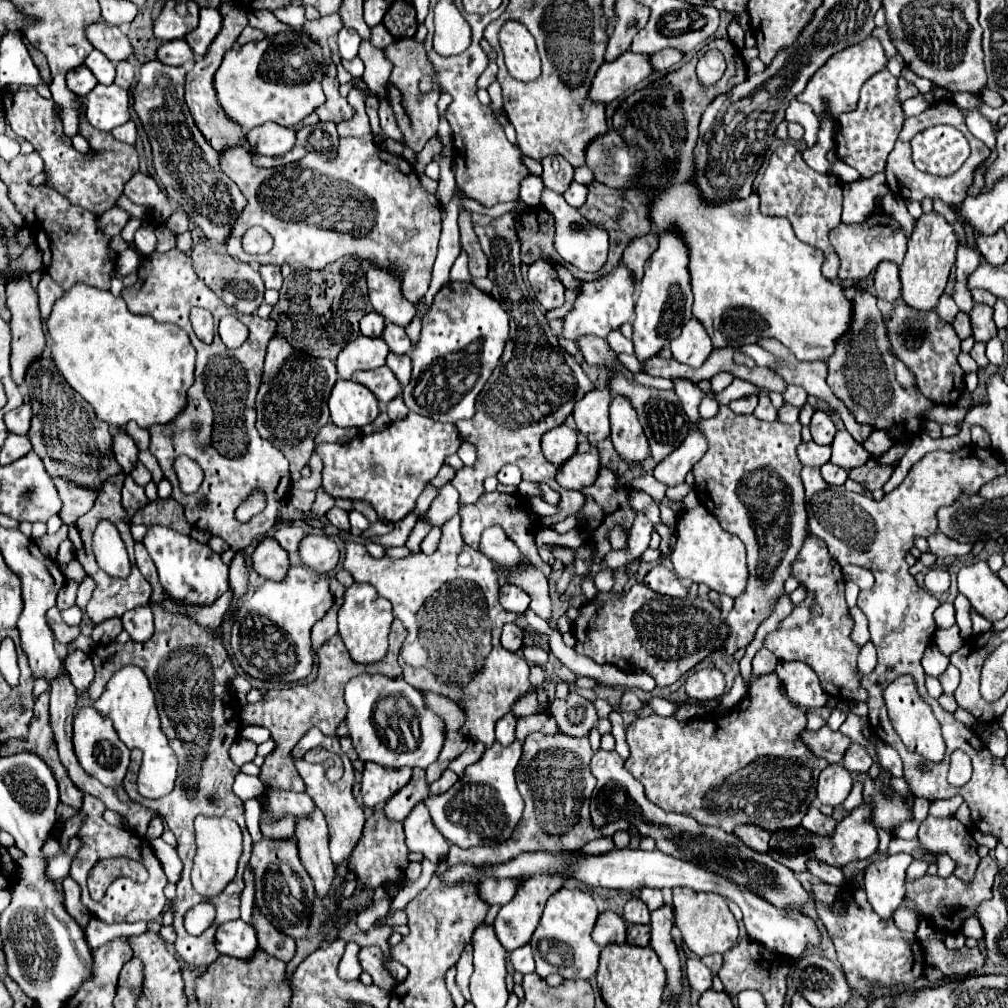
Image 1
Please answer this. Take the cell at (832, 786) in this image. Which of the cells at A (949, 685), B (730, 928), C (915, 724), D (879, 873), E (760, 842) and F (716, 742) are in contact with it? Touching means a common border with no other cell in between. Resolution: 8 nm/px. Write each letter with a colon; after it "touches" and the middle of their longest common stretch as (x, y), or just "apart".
A: apart
B: apart
C: apart
D: apart
E: apart
F: touches (819, 774)

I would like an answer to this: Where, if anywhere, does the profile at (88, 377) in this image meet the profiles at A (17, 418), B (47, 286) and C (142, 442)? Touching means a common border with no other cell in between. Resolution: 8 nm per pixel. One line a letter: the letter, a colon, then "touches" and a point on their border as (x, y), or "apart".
A: apart
B: touches (53, 306)
C: touches (137, 425)

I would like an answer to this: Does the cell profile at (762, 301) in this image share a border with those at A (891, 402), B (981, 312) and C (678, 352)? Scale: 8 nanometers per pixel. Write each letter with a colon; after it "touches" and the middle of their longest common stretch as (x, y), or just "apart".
A: touches (842, 333)
B: apart
C: touches (705, 330)

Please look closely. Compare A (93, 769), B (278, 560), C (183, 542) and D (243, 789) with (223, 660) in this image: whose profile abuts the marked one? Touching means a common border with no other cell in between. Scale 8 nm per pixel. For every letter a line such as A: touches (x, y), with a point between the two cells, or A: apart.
A: touches (129, 760)
B: apart
C: touches (156, 571)
D: touches (233, 788)

